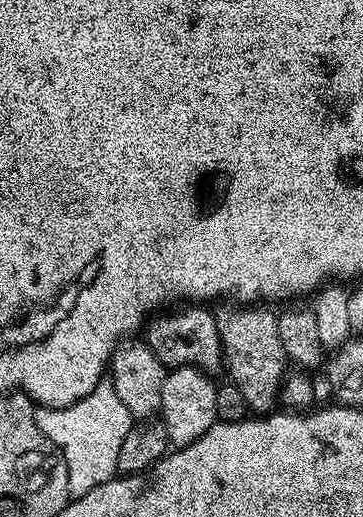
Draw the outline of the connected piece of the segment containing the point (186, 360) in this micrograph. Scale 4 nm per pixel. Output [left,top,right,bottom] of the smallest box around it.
[145,304,224,376]

